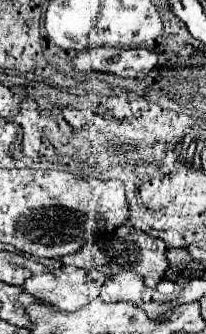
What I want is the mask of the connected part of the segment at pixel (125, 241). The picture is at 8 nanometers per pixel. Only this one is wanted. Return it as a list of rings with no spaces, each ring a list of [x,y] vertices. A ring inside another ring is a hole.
[[[125,224],[121,228],[117,228],[109,238],[99,240],[99,242],[91,242],[87,246],[83,246],[77,254],[71,256],[63,256],[61,262],[67,266],[77,266],[77,268],[93,268],[99,270],[107,276],[113,276],[117,272],[123,270],[133,270],[137,274],[143,276],[143,282],[147,288],[155,288],[167,272],[167,258],[165,258],[165,242],[159,238],[153,238],[137,228],[133,228],[131,224]]]

